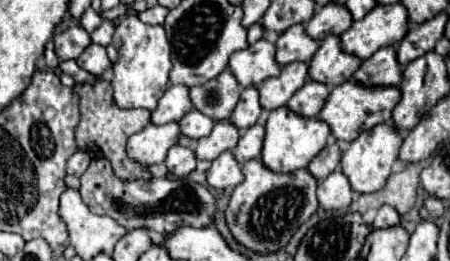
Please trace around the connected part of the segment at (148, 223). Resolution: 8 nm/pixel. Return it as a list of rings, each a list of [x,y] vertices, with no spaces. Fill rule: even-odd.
[[[93,158],[85,174],[81,176],[79,188],[83,202],[93,214],[109,216],[127,230],[145,228],[149,232],[171,234],[179,226],[203,228],[213,224],[215,198],[201,184],[187,178],[151,178],[151,180],[119,180],[105,158]]]

